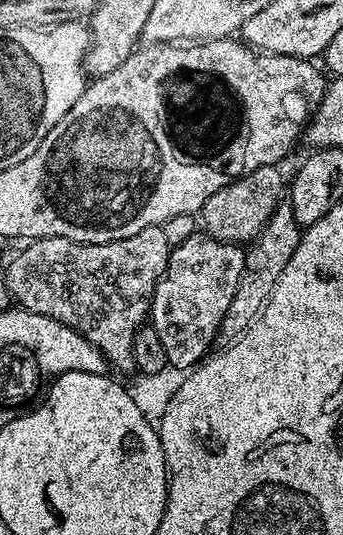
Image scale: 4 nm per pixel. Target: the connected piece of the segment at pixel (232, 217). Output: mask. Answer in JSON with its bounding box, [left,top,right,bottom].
[198,166,286,244]

